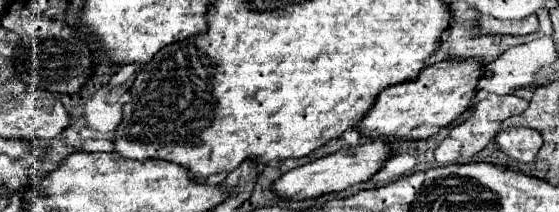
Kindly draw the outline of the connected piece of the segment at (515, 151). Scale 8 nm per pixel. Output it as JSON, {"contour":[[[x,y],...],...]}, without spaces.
{"contour":[[[504,128],[496,136],[496,144],[504,154],[518,162],[532,162],[542,148],[542,134],[530,128]]]}

